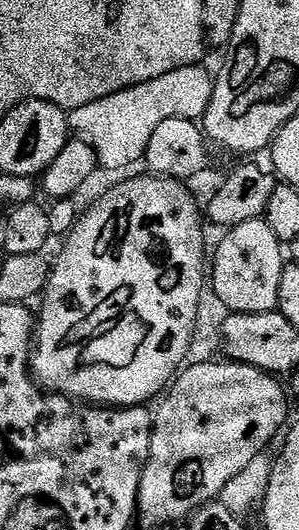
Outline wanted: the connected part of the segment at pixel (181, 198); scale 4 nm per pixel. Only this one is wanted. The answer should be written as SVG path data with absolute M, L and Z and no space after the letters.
M152 173L125 179L105 191L83 214L69 234L64 236L65 248L51 263L49 280L40 296L41 312L35 315L35 338L31 352L31 374L46 392L67 395L74 401L84 401L89 405L110 407L139 407L148 404L148 399L156 400L177 378L186 366L185 358L193 347L193 334L197 331L197 314L201 311L201 294L207 291L207 255L205 259L205 227L201 224L203 211L197 208L193 195L184 182L163 179Z

